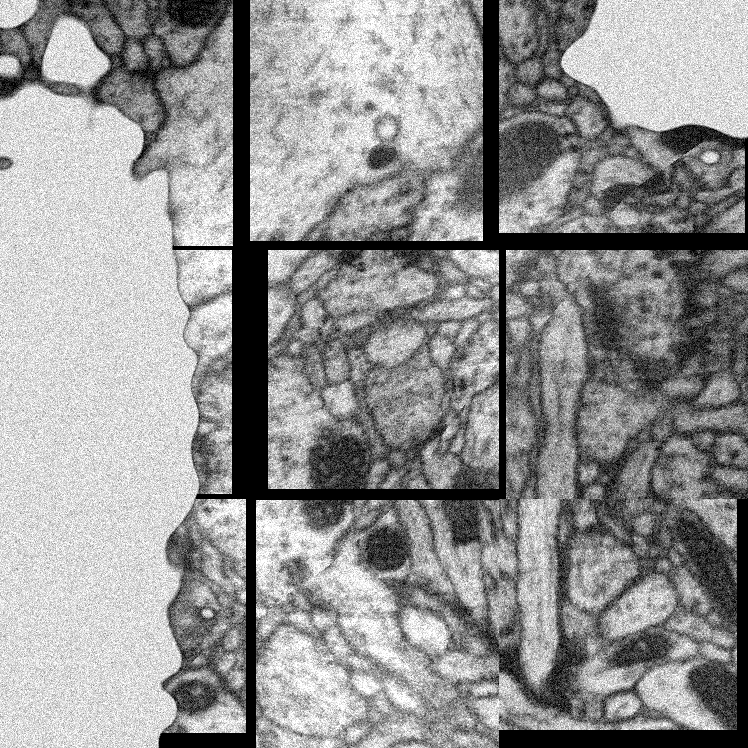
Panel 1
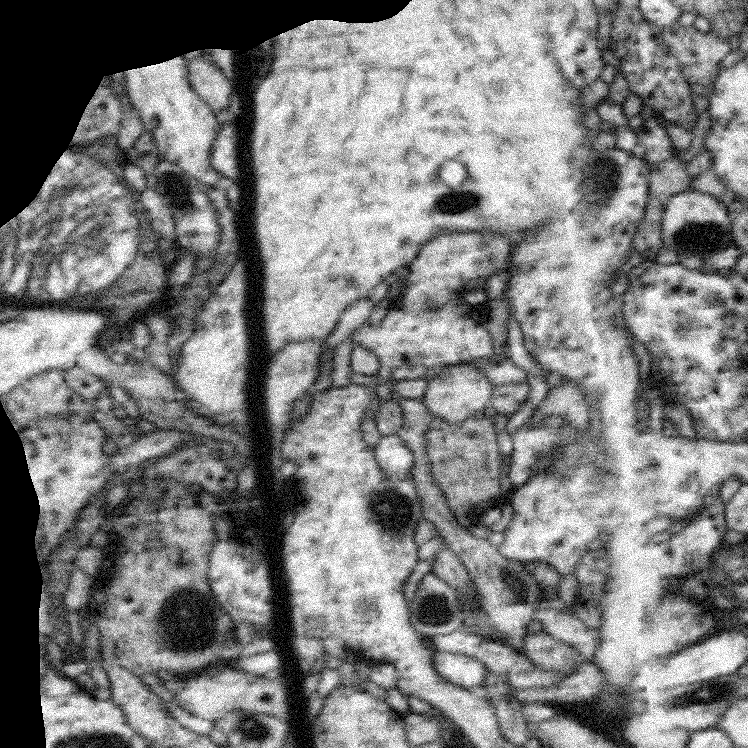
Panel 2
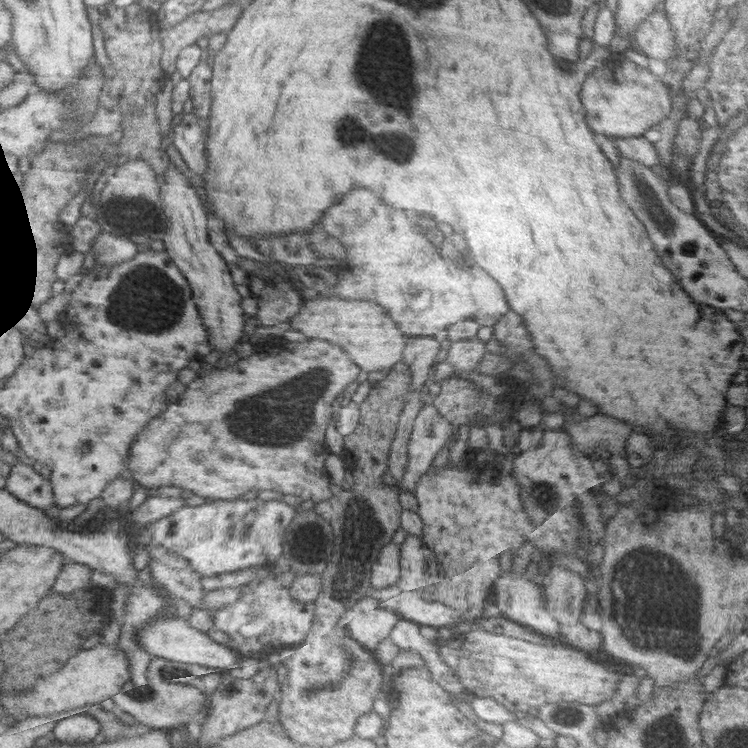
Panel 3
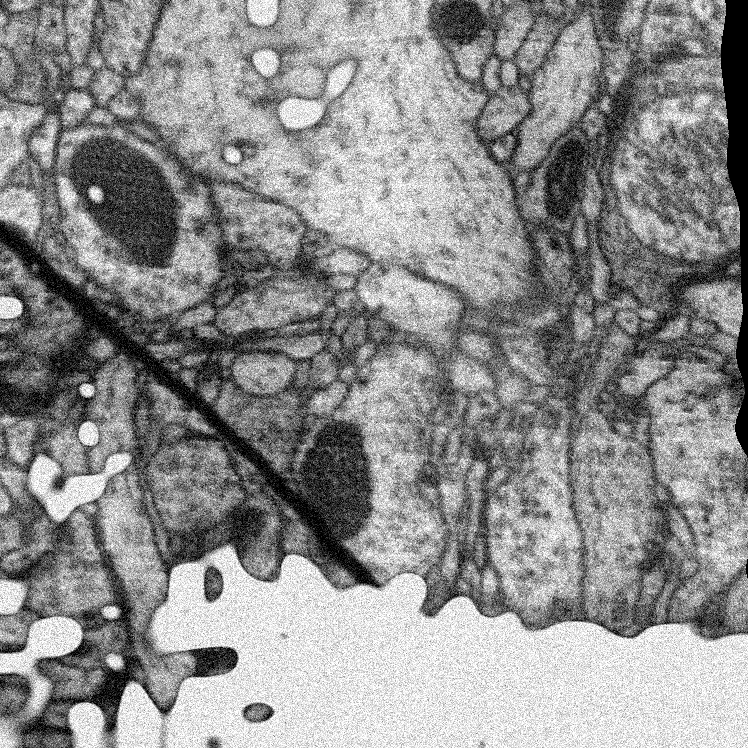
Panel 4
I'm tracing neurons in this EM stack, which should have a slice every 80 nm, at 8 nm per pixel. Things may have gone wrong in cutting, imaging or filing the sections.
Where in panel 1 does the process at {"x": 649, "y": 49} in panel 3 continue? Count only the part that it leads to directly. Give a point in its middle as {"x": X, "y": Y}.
{"x": 100, "y": 23}

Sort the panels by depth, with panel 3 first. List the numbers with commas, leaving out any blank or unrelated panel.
3, 2, 1, 4

